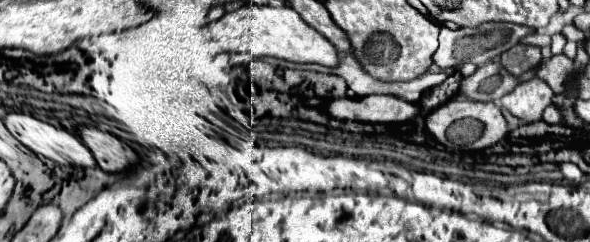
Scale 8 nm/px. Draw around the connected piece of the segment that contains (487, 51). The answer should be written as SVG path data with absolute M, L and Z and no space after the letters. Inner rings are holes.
M482 23L480 27L466 27L466 29L448 29L442 27L440 31L440 47L434 53L434 63L442 69L458 69L462 63L472 61L478 67L482 67L488 61L494 61L500 57L504 51L508 51L512 45L516 45L522 37L534 33L536 29L526 27L526 25L516 25L516 23Z

